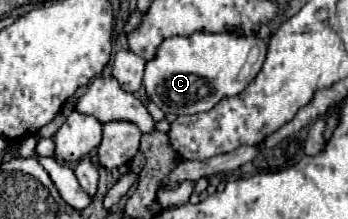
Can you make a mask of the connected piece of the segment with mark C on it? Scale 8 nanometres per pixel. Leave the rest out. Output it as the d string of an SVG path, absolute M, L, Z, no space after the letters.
M195 32L185 38L167 38L157 46L153 60L147 60L143 88L151 102L165 114L197 114L211 110L221 98L235 96L257 76L267 54L267 42L257 36L235 36L233 32Z

